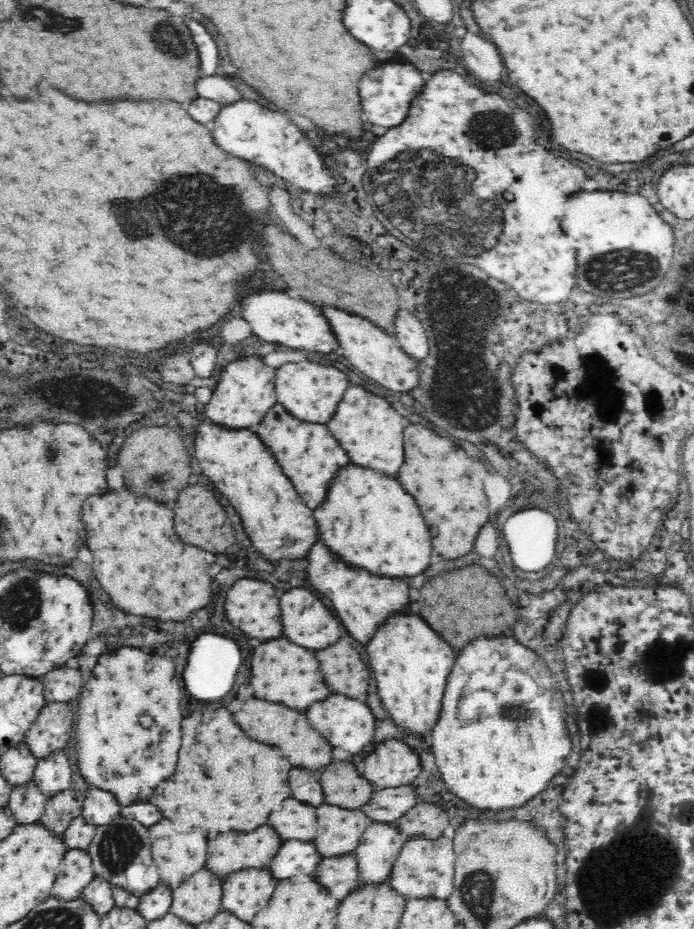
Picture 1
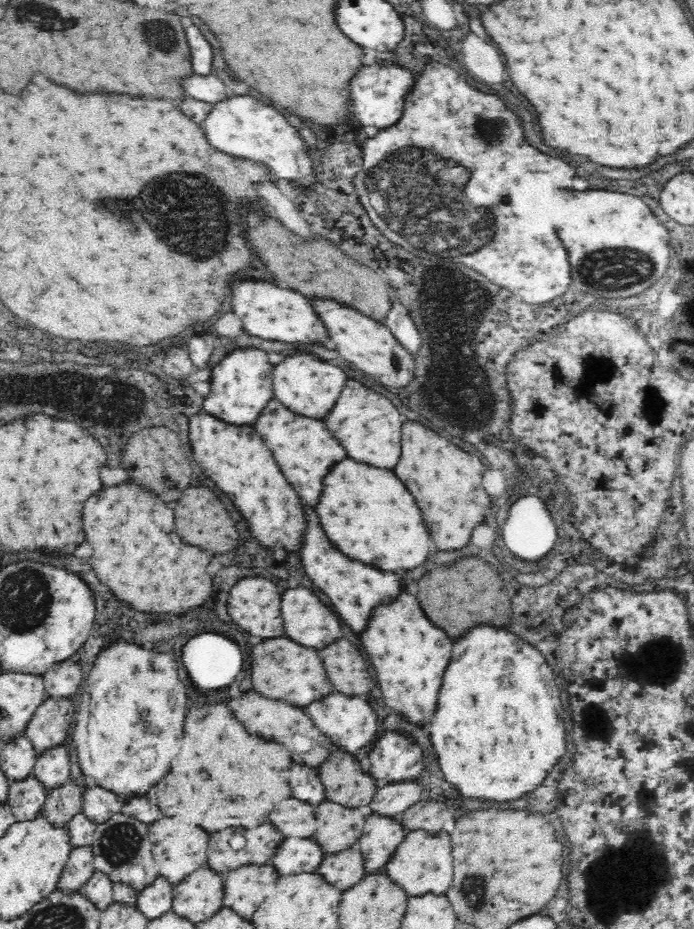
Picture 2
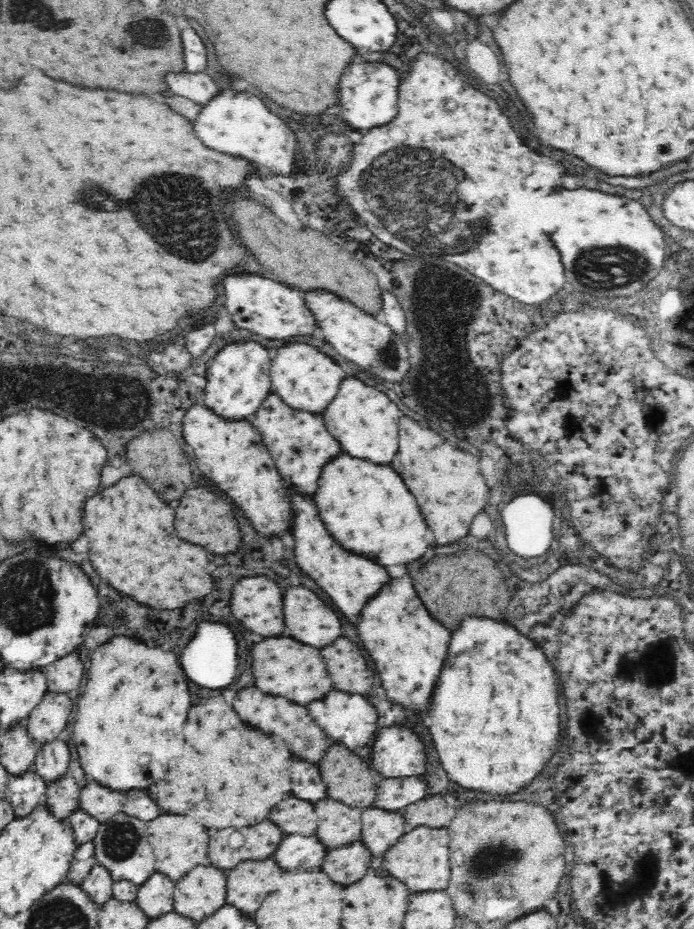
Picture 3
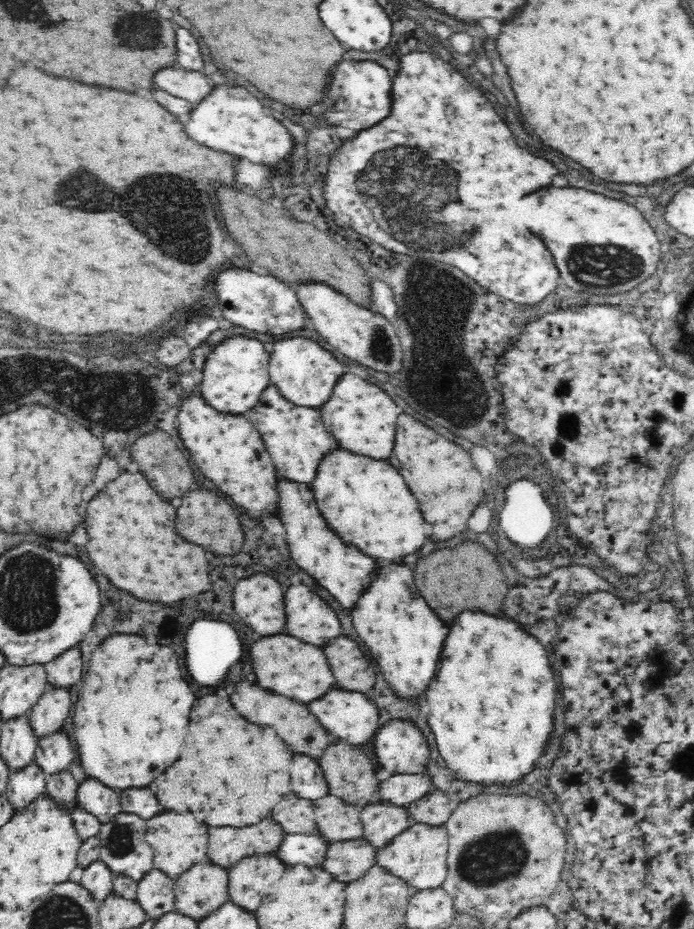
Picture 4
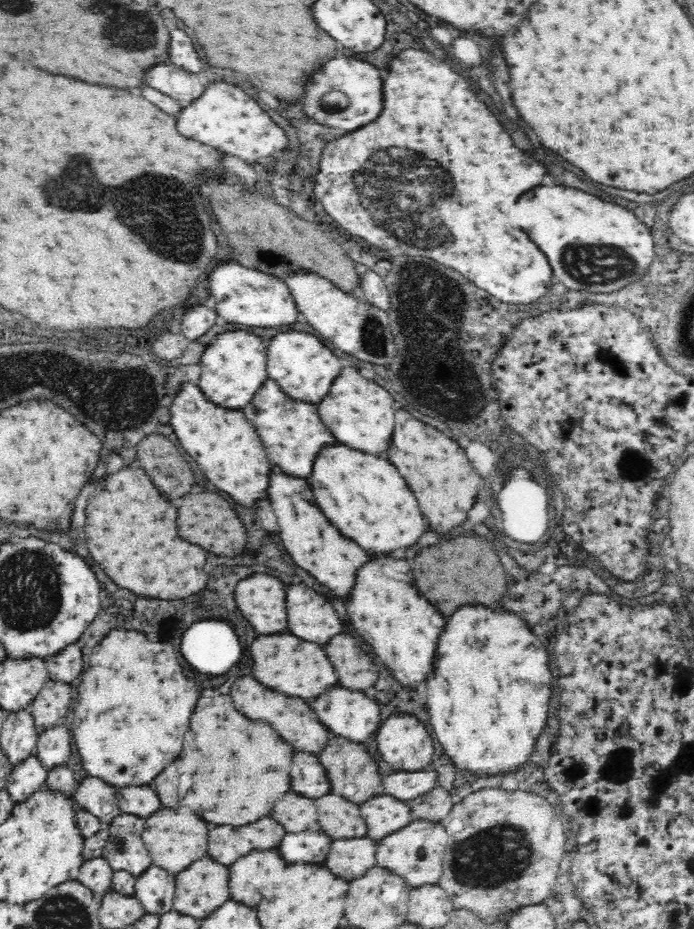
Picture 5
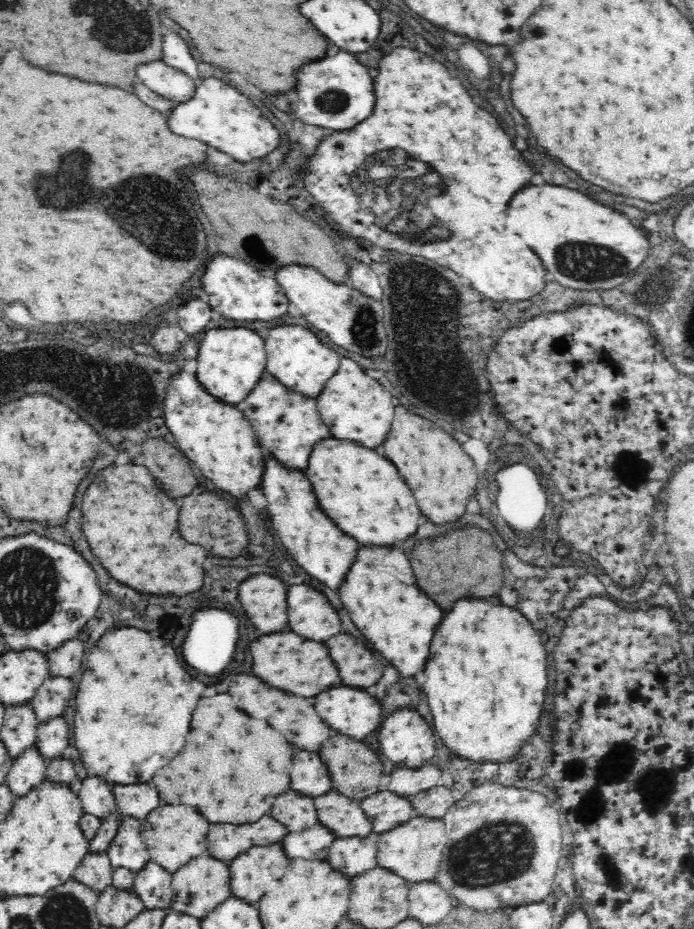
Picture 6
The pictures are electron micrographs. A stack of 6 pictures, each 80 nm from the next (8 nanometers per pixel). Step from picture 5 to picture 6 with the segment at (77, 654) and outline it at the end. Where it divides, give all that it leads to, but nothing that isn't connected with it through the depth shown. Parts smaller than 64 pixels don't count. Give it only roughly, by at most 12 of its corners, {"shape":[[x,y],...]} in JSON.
{"shape":[[78,640],[46,655],[49,677],[72,678],[84,660]]}

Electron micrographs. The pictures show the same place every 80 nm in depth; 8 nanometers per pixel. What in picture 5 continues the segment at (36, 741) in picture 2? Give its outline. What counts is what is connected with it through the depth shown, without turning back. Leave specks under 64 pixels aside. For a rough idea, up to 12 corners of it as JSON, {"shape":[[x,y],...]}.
{"shape":[[48,680],[29,709],[36,731],[58,726],[71,686]]}

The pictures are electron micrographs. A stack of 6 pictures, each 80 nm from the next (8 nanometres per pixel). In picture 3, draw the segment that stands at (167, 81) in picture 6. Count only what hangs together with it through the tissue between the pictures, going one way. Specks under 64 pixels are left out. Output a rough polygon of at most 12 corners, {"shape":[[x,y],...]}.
{"shape":[[204,72],[166,76],[172,92],[206,105],[221,92]]}

